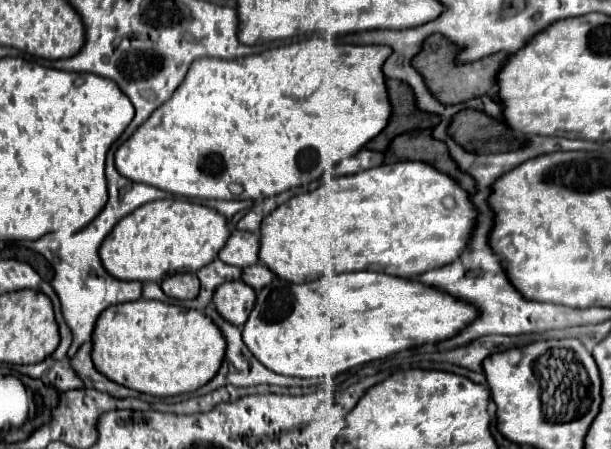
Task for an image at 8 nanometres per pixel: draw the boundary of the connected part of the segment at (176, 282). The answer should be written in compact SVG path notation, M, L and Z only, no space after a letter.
M176 273L162 281L162 291L174 299L194 299L200 291L200 281L194 273Z

